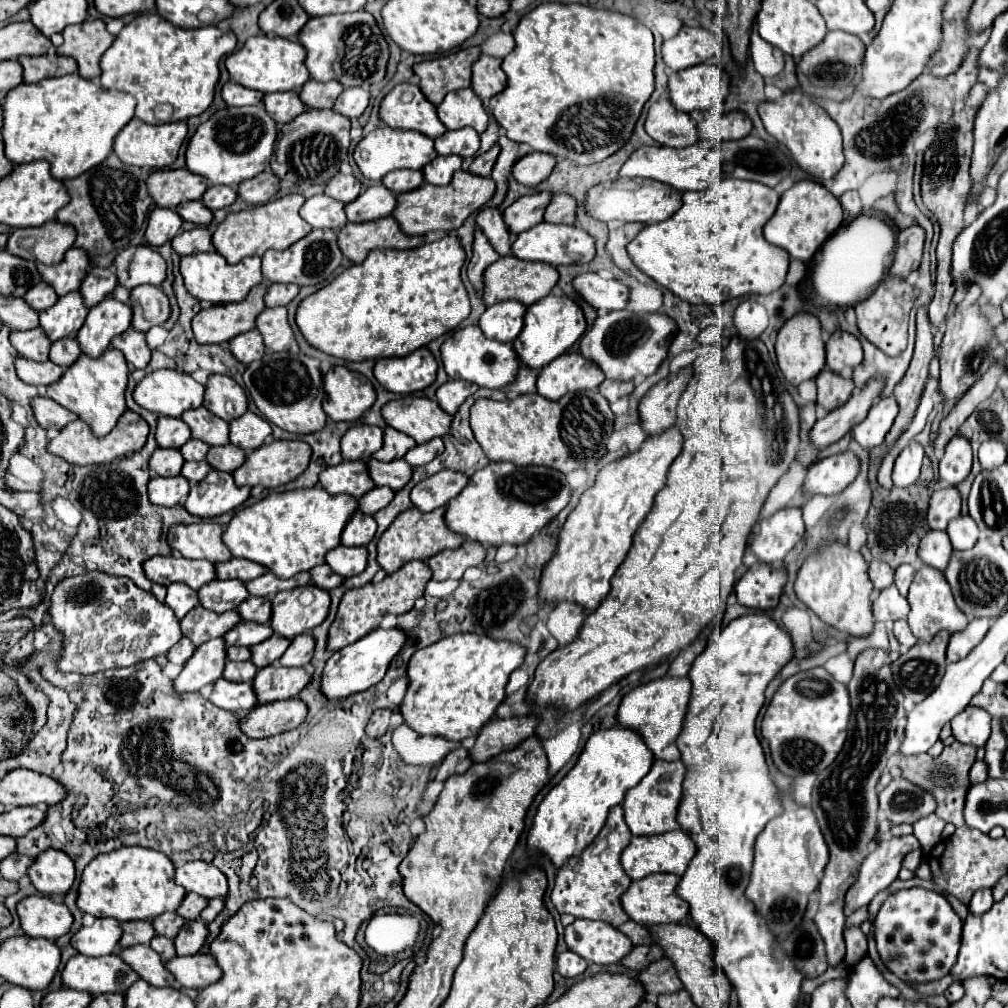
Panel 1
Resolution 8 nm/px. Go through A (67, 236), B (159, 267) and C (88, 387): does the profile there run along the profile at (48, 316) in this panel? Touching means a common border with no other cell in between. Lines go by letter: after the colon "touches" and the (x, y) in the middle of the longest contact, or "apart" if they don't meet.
A: apart
B: apart
C: apart

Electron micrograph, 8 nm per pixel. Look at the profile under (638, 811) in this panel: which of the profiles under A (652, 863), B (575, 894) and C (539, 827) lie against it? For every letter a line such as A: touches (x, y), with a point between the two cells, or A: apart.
A: touches (656, 834)
B: touches (625, 821)
C: touches (638, 782)

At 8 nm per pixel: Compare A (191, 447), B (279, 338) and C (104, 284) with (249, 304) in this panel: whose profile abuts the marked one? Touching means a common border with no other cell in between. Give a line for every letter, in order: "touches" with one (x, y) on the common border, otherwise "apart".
A: apart
B: touches (257, 317)
C: apart

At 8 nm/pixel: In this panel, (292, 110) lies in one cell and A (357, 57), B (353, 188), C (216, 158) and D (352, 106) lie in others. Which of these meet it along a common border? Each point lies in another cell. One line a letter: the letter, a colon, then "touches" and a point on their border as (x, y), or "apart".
A: apart
B: apart
C: touches (269, 115)
D: apart

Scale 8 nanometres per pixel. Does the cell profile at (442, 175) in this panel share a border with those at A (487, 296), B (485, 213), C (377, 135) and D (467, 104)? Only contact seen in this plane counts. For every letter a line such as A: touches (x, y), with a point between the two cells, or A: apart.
A: apart
B: apart
C: touches (429, 162)
D: apart

